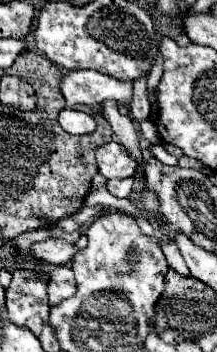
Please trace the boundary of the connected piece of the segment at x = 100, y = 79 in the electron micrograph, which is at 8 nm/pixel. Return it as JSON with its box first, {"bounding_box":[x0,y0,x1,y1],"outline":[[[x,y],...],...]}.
{"bounding_box":[61,69,133,107],"outline":[[[83,69],[65,73],[61,81],[61,91],[69,107],[73,107],[75,103],[97,105],[105,99],[129,105],[133,97],[133,81],[121,81],[99,71]]]}

